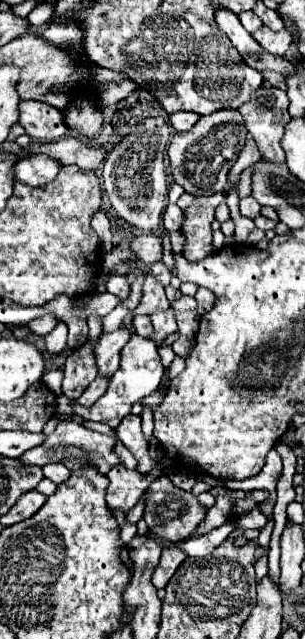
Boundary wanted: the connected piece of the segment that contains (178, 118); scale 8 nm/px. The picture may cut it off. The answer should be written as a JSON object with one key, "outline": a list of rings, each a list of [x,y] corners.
{"outline":[[[175,112],[175,114],[171,114],[171,124],[177,132],[191,130],[197,120],[199,120],[199,114],[195,114],[195,112]]]}

